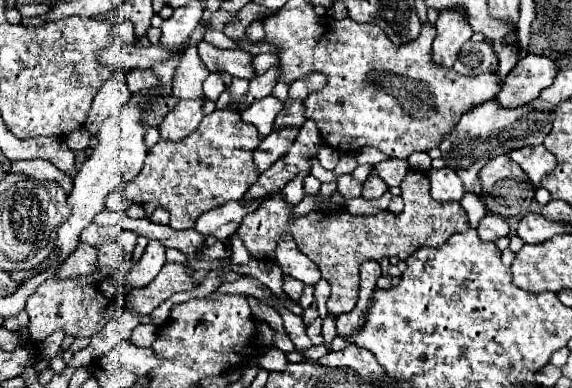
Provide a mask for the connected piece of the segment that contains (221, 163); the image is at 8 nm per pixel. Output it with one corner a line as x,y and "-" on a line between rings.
215,110
203,116
193,134
179,142
159,140
147,156
147,162
137,178
125,188
125,196
139,206
147,202
159,202
171,214
171,228
191,228
199,214
223,206
231,200
241,200
249,186
259,178
253,168
253,150
261,138
253,124
241,120
235,110

